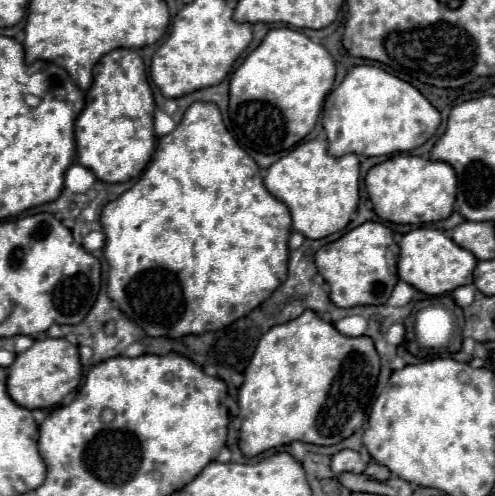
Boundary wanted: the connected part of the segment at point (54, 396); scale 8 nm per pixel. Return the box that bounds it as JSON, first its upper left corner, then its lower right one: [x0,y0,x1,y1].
[8,338,82,408]

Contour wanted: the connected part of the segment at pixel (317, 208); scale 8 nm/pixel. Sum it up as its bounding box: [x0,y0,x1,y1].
[264,140,360,240]

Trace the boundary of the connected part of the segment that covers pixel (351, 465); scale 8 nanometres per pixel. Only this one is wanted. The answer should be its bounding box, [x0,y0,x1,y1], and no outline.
[330,450,366,476]

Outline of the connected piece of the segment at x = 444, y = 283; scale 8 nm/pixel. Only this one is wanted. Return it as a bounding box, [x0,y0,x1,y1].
[398,228,478,296]

